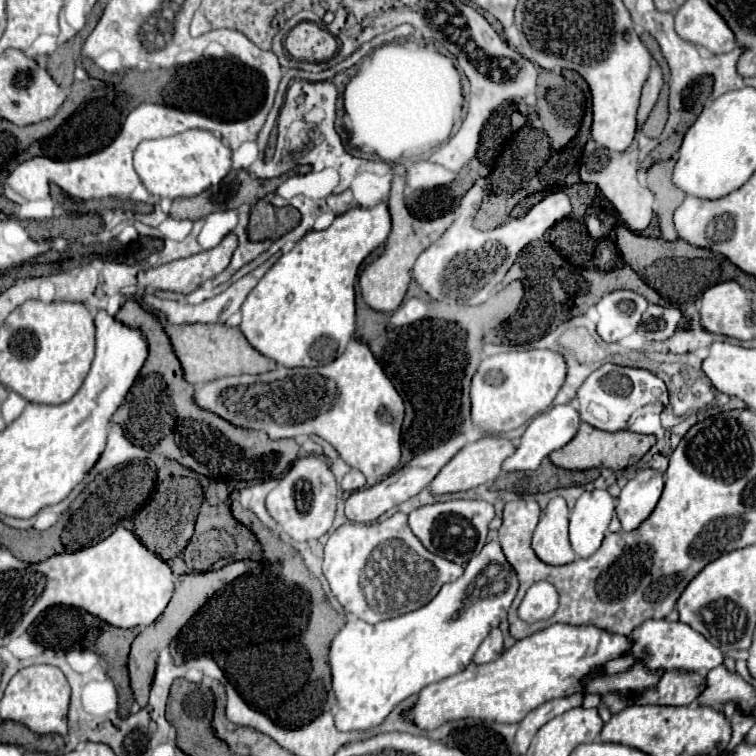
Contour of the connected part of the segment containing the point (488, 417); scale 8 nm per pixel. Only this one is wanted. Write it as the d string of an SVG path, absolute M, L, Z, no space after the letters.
M522 350L504 352L486 358L472 380L472 420L486 432L508 432L530 422L540 412L548 410L562 388L568 366L562 354L552 350Z

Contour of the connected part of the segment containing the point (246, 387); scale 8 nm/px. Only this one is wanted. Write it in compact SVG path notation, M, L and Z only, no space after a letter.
M352 340L344 350L344 354L326 366L318 368L278 366L276 370L258 376L242 374L242 376L218 378L206 384L204 388L198 388L194 398L200 408L210 410L236 426L264 430L274 440L296 438L300 434L322 436L338 450L338 454L348 466L364 474L366 478L364 488L374 486L400 466L400 428L404 420L404 402L394 384L390 382L390 378L384 374L382 366L376 362L370 348L358 340Z

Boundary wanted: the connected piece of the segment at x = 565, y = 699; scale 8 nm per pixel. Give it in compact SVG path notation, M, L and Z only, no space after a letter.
M574 692L574 694L568 694L568 696L562 696L562 698L554 698L542 706L538 706L536 710L532 710L520 724L518 724L518 732L516 732L516 746L518 746L518 752L524 754L530 746L530 740L532 736L552 718L564 714L566 710L570 708L576 708L576 706L582 706L582 700L584 700L584 692Z

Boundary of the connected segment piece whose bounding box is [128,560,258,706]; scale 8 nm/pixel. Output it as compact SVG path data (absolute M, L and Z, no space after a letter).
M238 560L238 562L230 562L228 566L220 568L220 570L208 570L208 572L200 572L200 574L186 574L186 576L178 576L176 580L176 590L174 596L170 600L170 604L166 606L166 610L162 612L162 616L146 626L132 642L132 650L130 650L130 662L128 662L128 670L130 670L130 682L132 682L132 690L134 690L134 698L140 706L148 704L148 694L150 694L150 684L154 680L154 672L156 672L156 660L162 648L166 648L170 644L170 640L182 630L182 626L208 602L208 598L212 598L224 584L236 580L238 576L246 574L248 570L256 568L258 562L254 560Z

